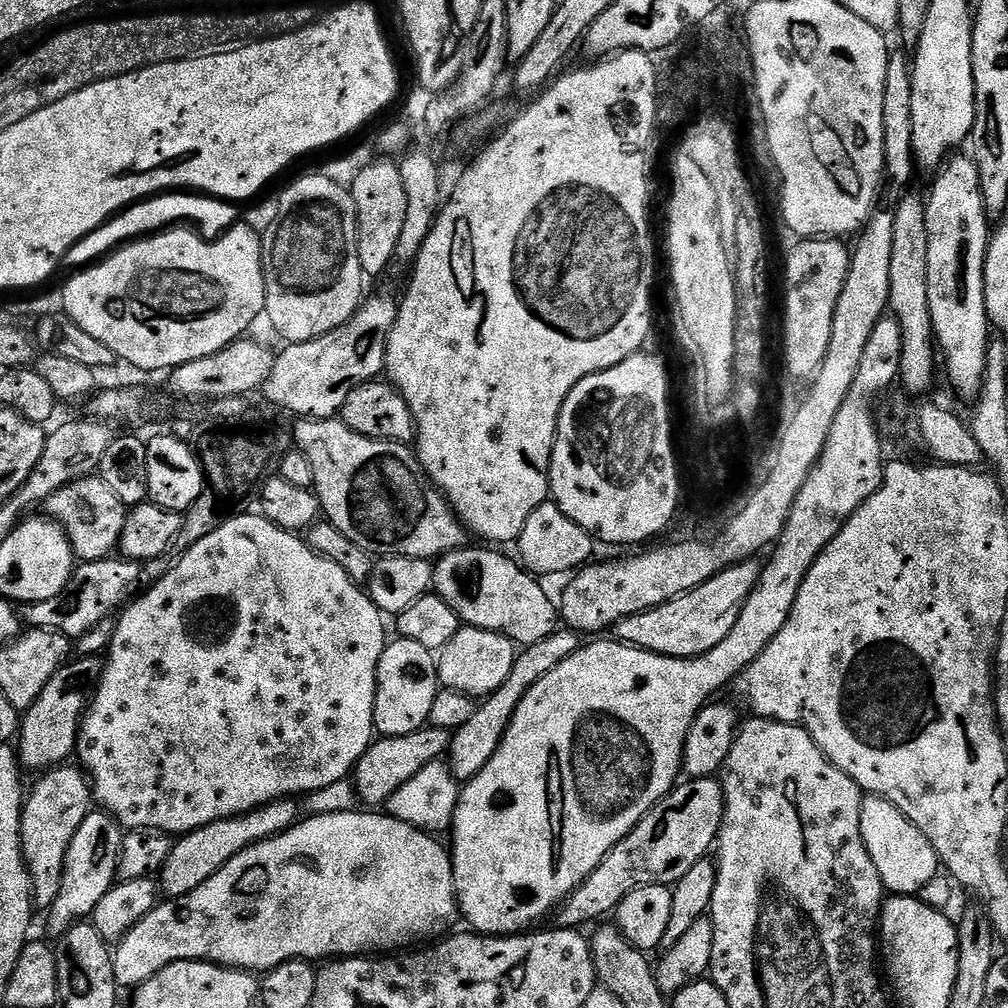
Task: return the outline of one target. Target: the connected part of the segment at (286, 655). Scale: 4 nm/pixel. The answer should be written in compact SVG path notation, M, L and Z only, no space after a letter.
M263 514L256 516L232 516L220 523L212 534L202 538L196 545L192 545L179 557L178 566L174 570L164 572L161 580L149 590L145 596L137 595L119 613L120 621L112 632L112 645L108 648L108 660L104 664L104 672L100 675L100 683L97 684L95 693L89 703L84 719L80 721L80 739L76 741L76 752L83 771L90 777L90 783L94 789L94 800L109 816L114 816L120 827L125 830L147 828L158 832L169 834L187 834L198 830L202 826L210 826L219 820L229 820L235 816L244 816L247 812L254 812L264 804L273 804L275 800L286 800L289 798L304 798L311 792L322 790L338 782L349 779L350 773L355 769L356 763L366 754L366 750L374 739L376 723L374 722L374 702L376 701L376 671L378 662L384 653L386 637L384 637L384 620L381 610L377 604L368 597L367 591L359 583L348 576L347 572L326 557L320 555L315 549L309 547L301 537L294 532L287 532L285 528L279 528L272 520L267 520Z

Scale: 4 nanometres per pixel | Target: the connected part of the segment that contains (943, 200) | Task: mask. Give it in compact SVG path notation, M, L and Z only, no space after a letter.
M957 155L955 158L949 159L947 163L939 169L936 181L932 184L932 189L926 192L926 235L929 239L929 246L927 247L927 297L929 299L930 318L933 322L933 334L935 336L935 343L938 345L939 355L944 355L944 366L942 368L948 371L948 380L952 383L952 388L964 400L969 402L975 401L983 390L984 377L987 374L987 354L989 348L989 337L984 337L987 332L990 332L990 325L988 323L988 315L986 314L986 294L984 293L984 263L986 262L986 254L988 253L988 241L990 239L990 217L984 210L984 203L982 202L982 190L978 182L978 170L976 169L975 160L969 158L967 155Z

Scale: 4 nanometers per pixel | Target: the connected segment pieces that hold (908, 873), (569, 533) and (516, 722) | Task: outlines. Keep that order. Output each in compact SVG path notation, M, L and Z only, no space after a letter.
M865 795L862 802L862 842L866 842L866 850L870 850L870 858L874 858L885 893L893 896L916 896L941 871L940 859L926 834L922 834L898 806L880 796Z
M545 502L530 514L530 518L526 518L526 526L522 526L522 534L515 541L514 548L520 551L519 563L527 571L537 578L545 578L560 576L563 572L572 574L585 567L593 559L592 544L594 538L589 532L574 523L556 503Z
M886 316L876 324L873 334L870 334L870 339L866 342L865 353L862 354L862 359L858 364L857 377L854 378L854 383L850 386L846 402L842 402L842 410L838 410L838 418L834 418L834 426L830 426L830 434L826 438L826 446L822 450L820 460L806 478L806 482L790 510L790 518L786 522L779 540L776 541L771 549L770 555L772 557L769 558L768 565L766 563L763 565L760 583L756 585L756 589L752 591L750 598L745 602L744 609L734 626L734 630L730 630L730 634L726 638L722 638L722 642L718 642L718 646L714 646L714 650L691 658L659 656L641 648L631 648L629 644L622 644L615 638L609 638L609 640L596 638L593 639L596 640L593 644L585 643L577 652L570 654L570 658L566 658L566 662L562 662L554 670L550 670L550 674L546 674L546 678L534 682L534 686L530 686L530 690L524 695L522 702L518 702L514 718L506 730L506 734L502 738L494 758L490 758L490 762L486 762L484 769L473 780L467 781L461 787L460 801L456 807L456 813L452 819L450 829L450 837L452 836L450 855L452 858L452 869L454 870L454 882L456 883L458 912L463 919L464 916L468 919L468 924L472 927L469 929L473 933L503 938L505 936L515 936L531 929L533 926L539 925L536 923L547 912L549 914L555 913L560 905L563 904L564 899L579 884L586 882L586 878L591 872L604 861L606 854L610 854L610 850L614 850L614 846L618 846L618 842L626 839L634 830L634 826L638 826L642 822L642 818L646 818L648 811L657 802L664 799L673 788L677 787L684 767L686 734L690 734L690 726L694 722L694 718L715 697L712 695L719 688L727 689L732 681L736 679L736 675L746 666L753 664L758 658L758 654L762 654L762 650L766 650L766 646L770 646L770 642L778 634L778 630L782 630L782 626L786 626L786 622L792 613L794 598L798 598L798 590L802 586L802 582L816 557L820 556L827 544L840 533L844 523L868 501L870 494L874 494L878 490L878 486L884 477L886 455L884 456L884 448L880 445L880 432L876 429L876 416L872 413L871 400L878 397L893 382L895 384L899 379L901 358L901 328L894 317Z

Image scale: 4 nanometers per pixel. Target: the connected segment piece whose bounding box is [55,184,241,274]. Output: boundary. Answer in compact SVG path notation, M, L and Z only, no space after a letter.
M177 184L177 186L168 186L164 191L155 189L153 193L147 193L146 196L130 199L129 205L122 206L111 220L95 225L73 240L60 254L55 270L58 274L75 273L99 261L105 254L111 253L113 249L125 242L135 241L145 234L152 234L157 230L179 225L181 222L187 222L189 225L197 224L192 226L198 229L201 238L212 240L217 235L216 224L227 225L229 221L236 222L240 219L238 204L232 198L226 198L212 189L196 184Z

